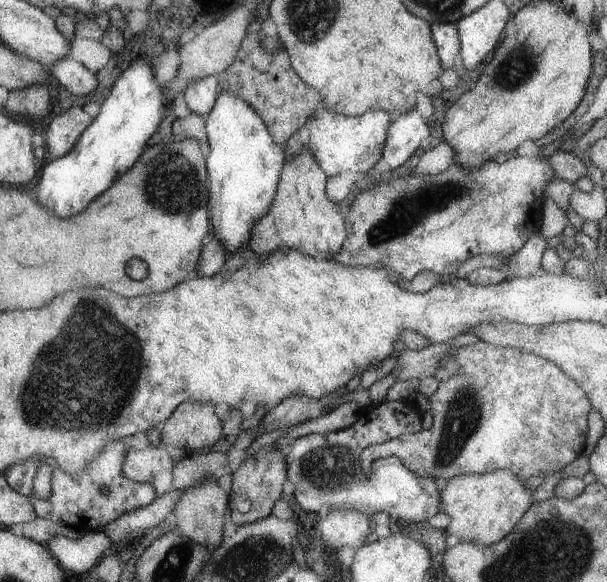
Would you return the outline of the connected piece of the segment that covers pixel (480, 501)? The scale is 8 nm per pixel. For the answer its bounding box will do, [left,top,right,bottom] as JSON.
[438,469,532,547]

